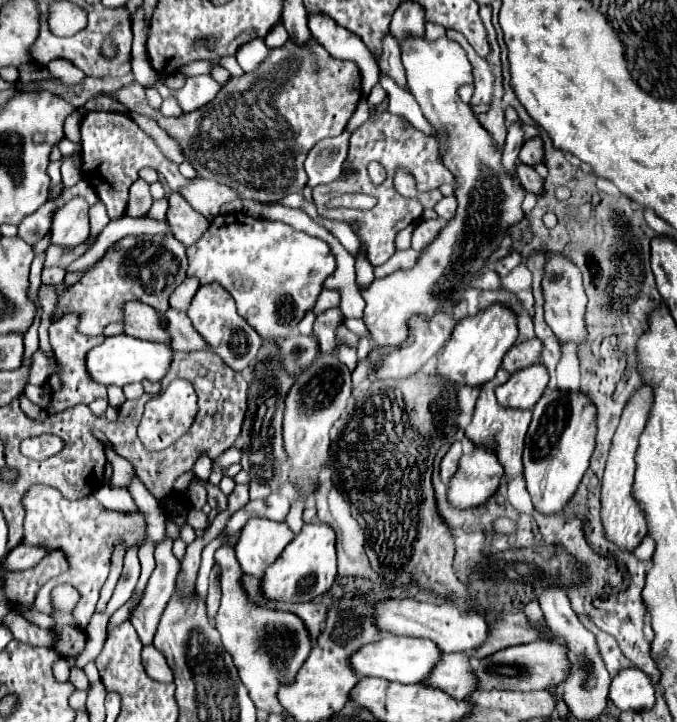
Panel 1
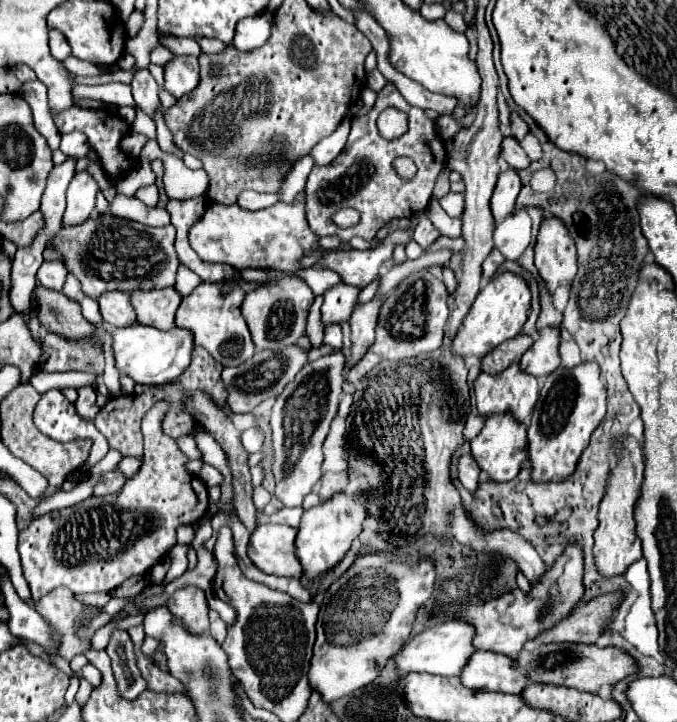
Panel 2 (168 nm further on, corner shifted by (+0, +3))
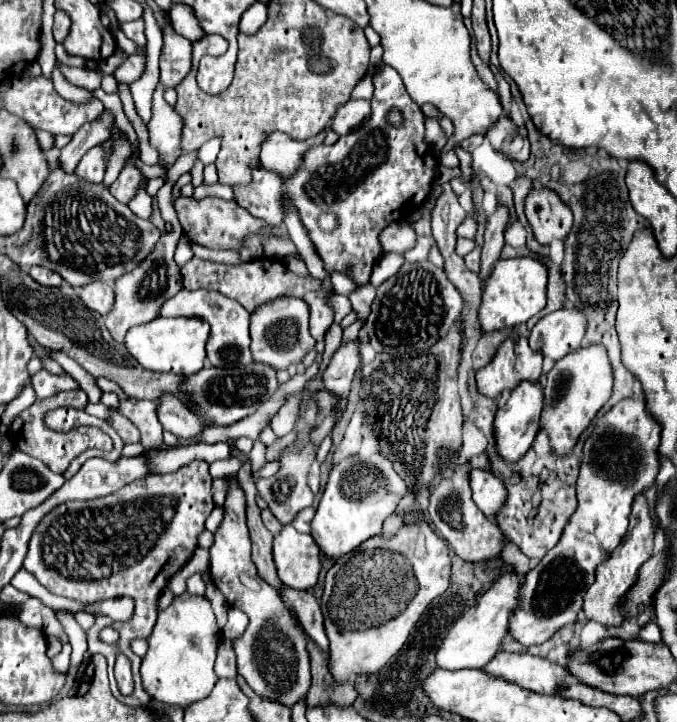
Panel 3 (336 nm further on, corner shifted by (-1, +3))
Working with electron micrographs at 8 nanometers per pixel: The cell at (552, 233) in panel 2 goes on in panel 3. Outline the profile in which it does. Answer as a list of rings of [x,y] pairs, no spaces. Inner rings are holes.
[[[533,188],[527,194],[525,216],[541,244],[551,244],[555,238],[565,240],[573,226],[569,206],[551,188]]]

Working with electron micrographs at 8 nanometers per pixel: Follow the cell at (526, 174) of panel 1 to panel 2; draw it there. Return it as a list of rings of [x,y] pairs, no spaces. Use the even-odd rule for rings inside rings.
[[[504,138],[500,158],[502,158],[502,162],[506,162],[508,166],[512,166],[516,170],[524,170],[524,168],[530,166],[530,160],[528,160],[526,152],[518,144],[518,140],[514,140],[514,138]]]

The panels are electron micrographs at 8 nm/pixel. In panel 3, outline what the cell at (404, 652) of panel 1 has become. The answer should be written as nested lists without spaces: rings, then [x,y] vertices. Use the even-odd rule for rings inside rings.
[[[515,570],[501,574],[493,586],[477,598],[477,602],[453,624],[453,628],[447,632],[447,636],[441,642],[441,648],[437,650],[437,666],[445,670],[459,670],[459,668],[483,668],[487,660],[491,660],[503,638],[509,632],[509,618],[515,612],[519,604],[519,590],[523,586],[523,576]]]

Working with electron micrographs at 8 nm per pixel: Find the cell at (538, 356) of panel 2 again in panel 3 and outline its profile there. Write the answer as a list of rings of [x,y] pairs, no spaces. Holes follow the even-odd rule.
[[[561,308],[561,310],[555,310],[555,312],[543,316],[531,328],[529,344],[535,350],[541,350],[543,356],[549,356],[551,360],[559,360],[559,358],[575,352],[581,346],[581,340],[585,336],[585,330],[587,330],[587,318],[585,318],[585,314],[579,308]]]

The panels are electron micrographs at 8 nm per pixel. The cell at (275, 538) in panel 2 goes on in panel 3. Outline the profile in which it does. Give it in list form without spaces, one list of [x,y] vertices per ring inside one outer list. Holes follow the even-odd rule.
[[[293,526],[283,528],[273,542],[273,560],[283,584],[297,590],[309,590],[317,584],[321,558],[313,536],[301,534]]]

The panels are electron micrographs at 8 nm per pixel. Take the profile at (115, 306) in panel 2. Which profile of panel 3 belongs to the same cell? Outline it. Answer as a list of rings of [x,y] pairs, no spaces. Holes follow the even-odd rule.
[[[95,280],[91,284],[81,286],[81,300],[95,312],[107,314],[111,310],[111,300],[115,298],[111,284],[105,284],[103,280]]]

